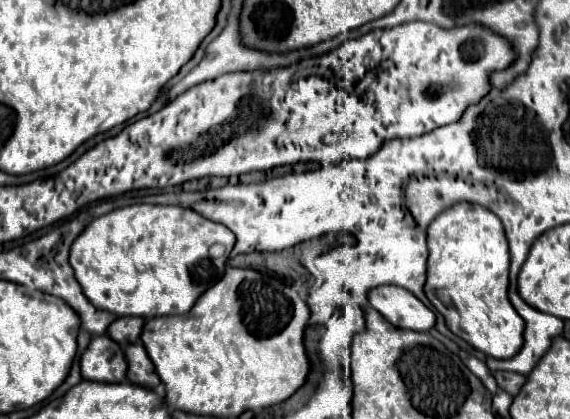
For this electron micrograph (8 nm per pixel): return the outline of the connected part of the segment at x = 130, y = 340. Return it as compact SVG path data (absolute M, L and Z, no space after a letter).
M122 316L122 318L116 318L106 334L118 342L120 346L126 346L126 344L134 344L140 340L140 332L142 332L142 324L144 324L144 318L140 316Z

